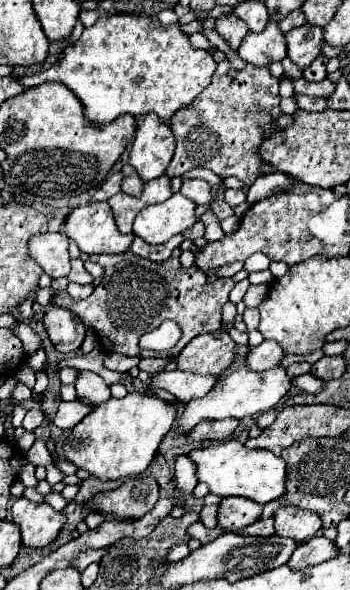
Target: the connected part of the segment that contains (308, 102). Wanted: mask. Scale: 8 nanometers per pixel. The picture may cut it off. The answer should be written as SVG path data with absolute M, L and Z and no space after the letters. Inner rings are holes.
M304 95L294 97L294 99L302 111L324 111L328 103L328 99L314 99L314 97L304 97Z

